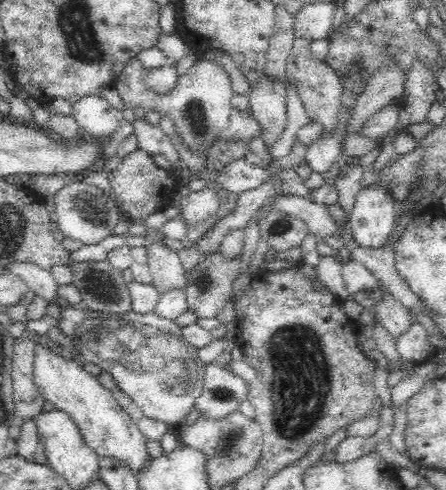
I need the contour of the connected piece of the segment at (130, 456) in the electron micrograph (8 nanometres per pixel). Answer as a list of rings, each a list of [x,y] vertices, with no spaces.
[[[35,342],[33,350],[32,375],[34,376],[34,385],[42,393],[42,399],[50,402],[56,410],[65,412],[76,423],[78,430],[82,433],[85,443],[100,456],[118,457],[122,461],[128,462],[132,471],[137,474],[139,468],[150,460],[146,453],[145,443],[147,438],[141,433],[139,426],[135,423],[117,404],[116,399],[105,387],[102,387],[96,377],[90,376],[82,365],[76,362],[75,358],[68,359],[69,355],[63,352],[54,352],[48,345]]]

